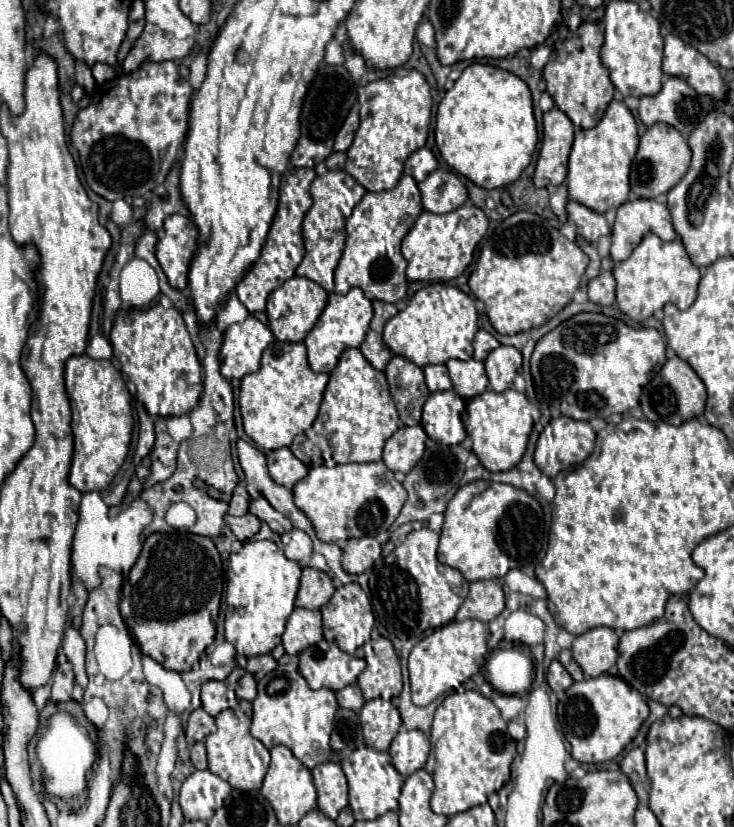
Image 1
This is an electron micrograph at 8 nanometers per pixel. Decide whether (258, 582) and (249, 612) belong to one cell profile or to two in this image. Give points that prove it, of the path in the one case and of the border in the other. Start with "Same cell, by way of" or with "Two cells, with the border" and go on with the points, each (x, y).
Same cell, by way of (251, 588)

